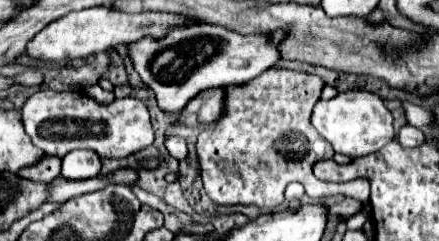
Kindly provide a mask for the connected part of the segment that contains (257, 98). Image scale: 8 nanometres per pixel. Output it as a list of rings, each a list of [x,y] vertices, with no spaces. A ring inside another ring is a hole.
[[[269,68],[251,82],[225,86],[225,112],[217,120],[217,128],[199,134],[197,140],[201,180],[207,196],[225,206],[255,204],[275,208],[283,202],[287,184],[301,182],[309,198],[341,194],[367,204],[367,179],[335,184],[315,178],[311,170],[317,160],[331,158],[331,144],[327,144],[309,122],[323,86],[325,80],[321,76],[285,68]]]

